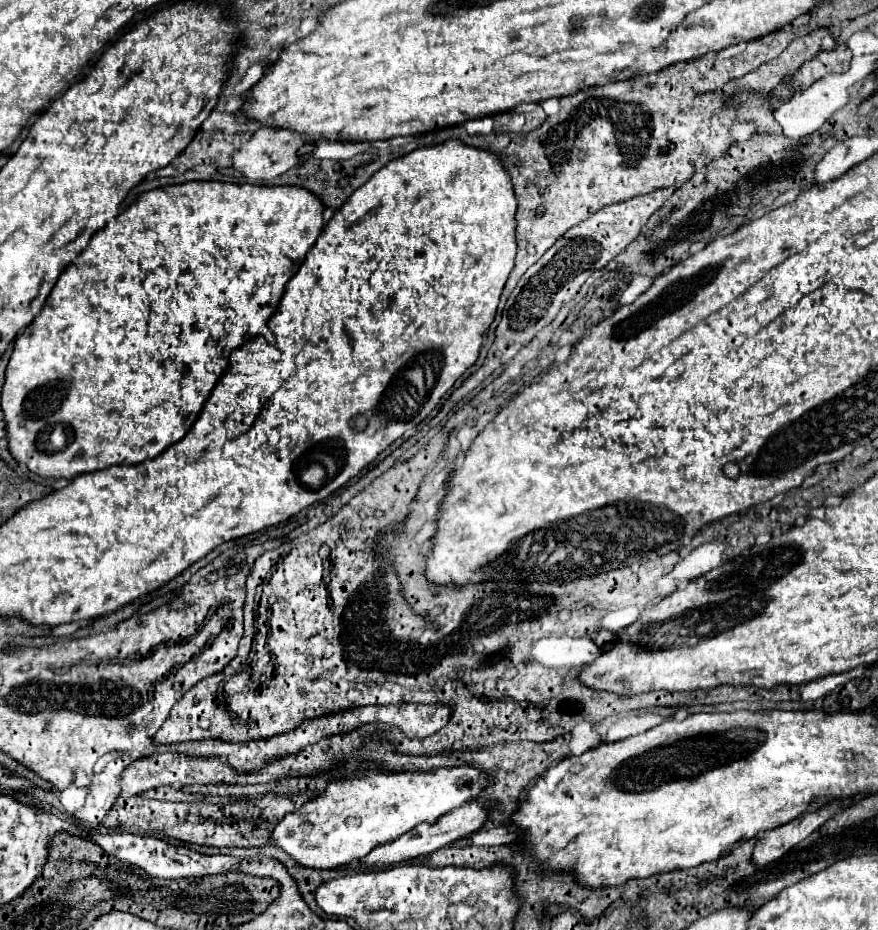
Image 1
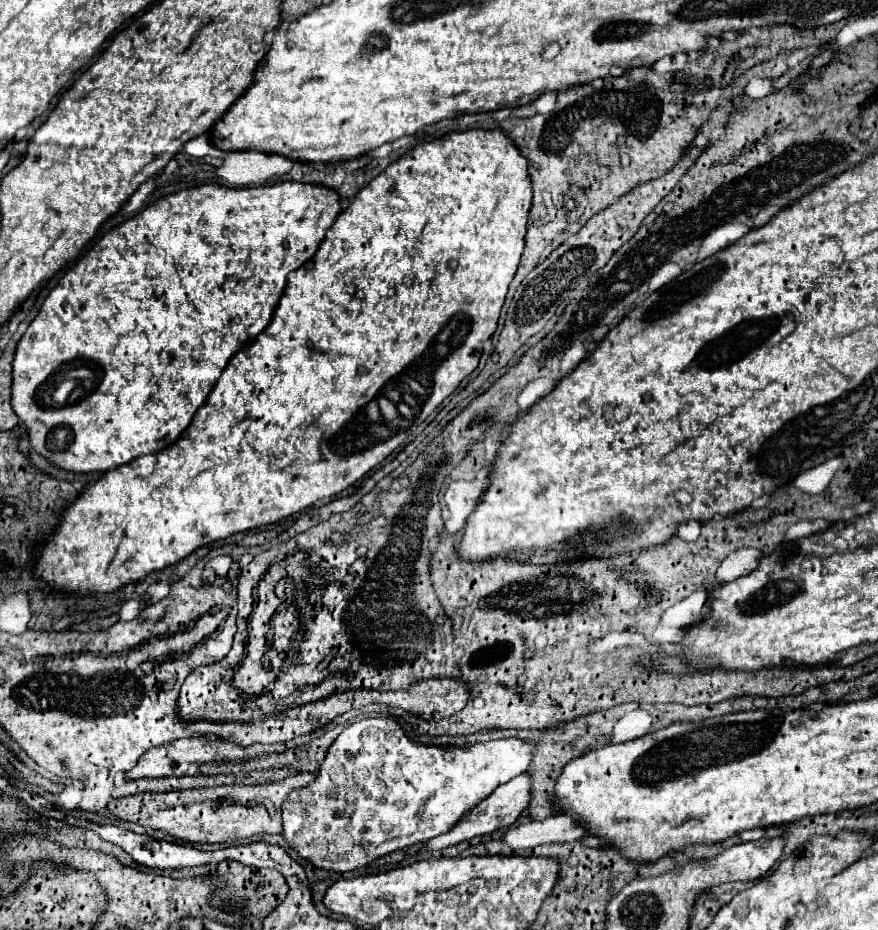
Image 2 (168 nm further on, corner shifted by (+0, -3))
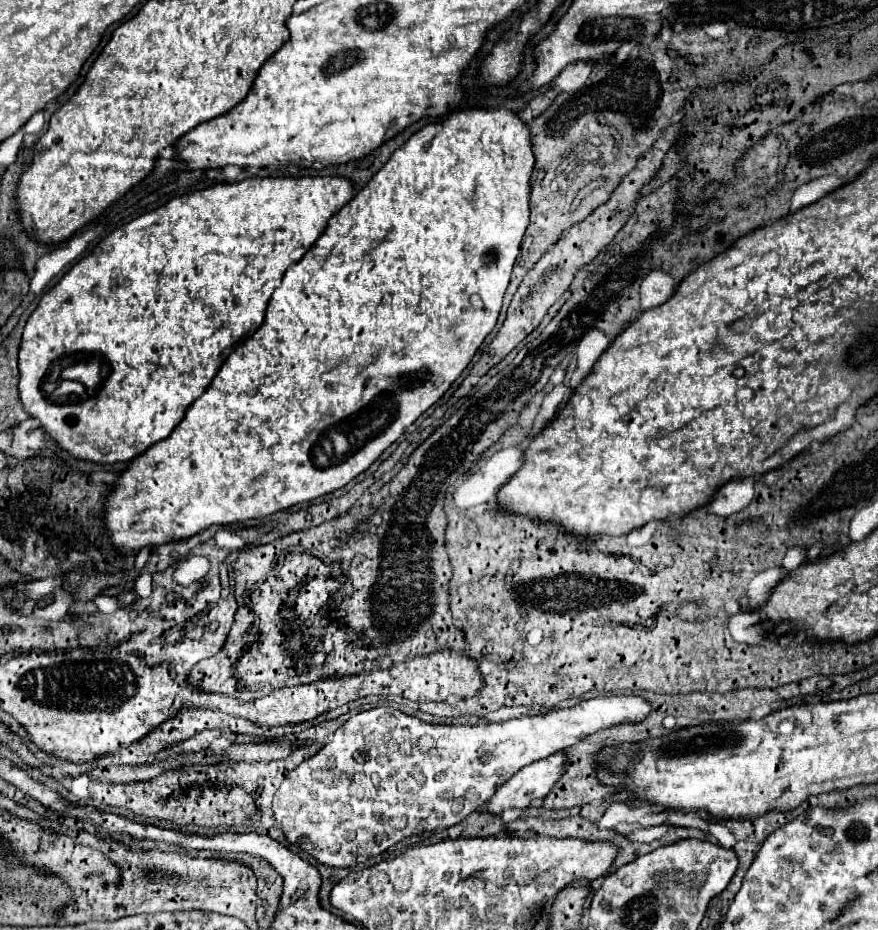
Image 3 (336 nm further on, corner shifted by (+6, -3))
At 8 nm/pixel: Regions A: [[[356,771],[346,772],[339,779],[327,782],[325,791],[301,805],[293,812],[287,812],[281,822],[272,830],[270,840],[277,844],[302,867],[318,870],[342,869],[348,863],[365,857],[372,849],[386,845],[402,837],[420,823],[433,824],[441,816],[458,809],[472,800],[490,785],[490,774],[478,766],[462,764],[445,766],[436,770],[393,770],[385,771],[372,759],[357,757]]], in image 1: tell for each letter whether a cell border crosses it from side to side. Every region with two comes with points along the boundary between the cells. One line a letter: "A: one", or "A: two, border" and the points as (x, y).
A: one

